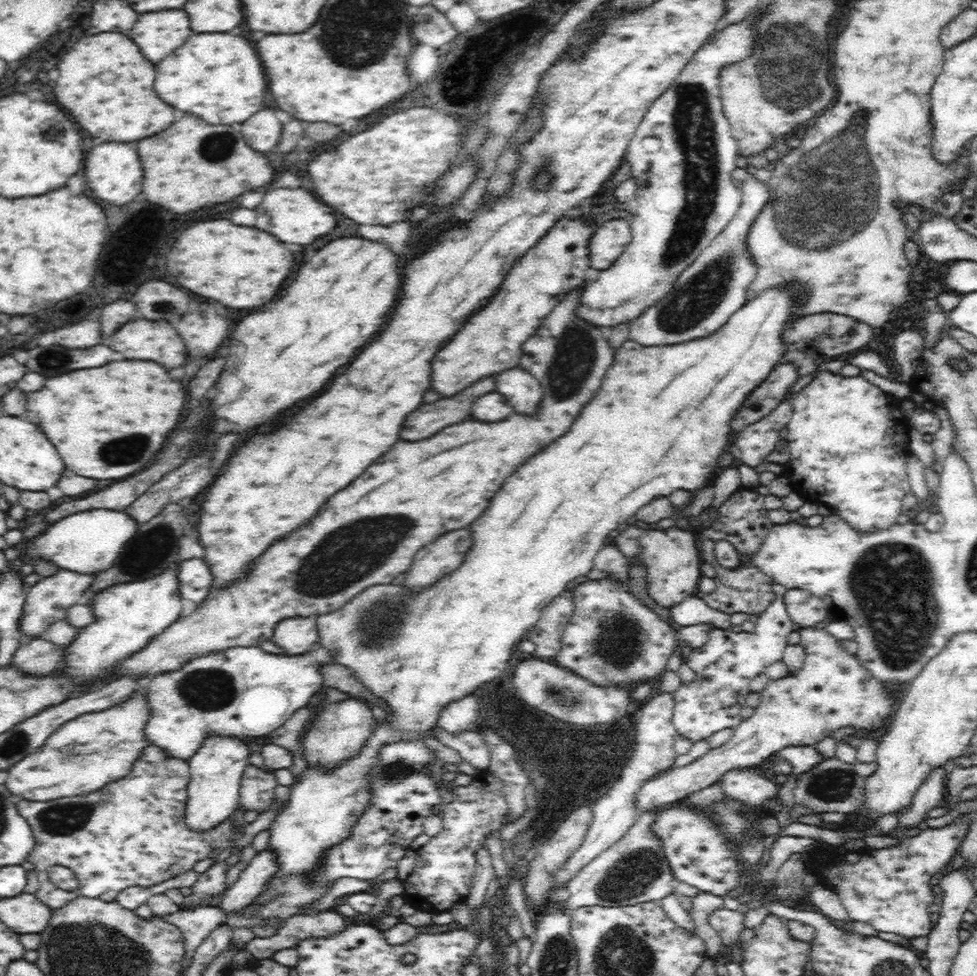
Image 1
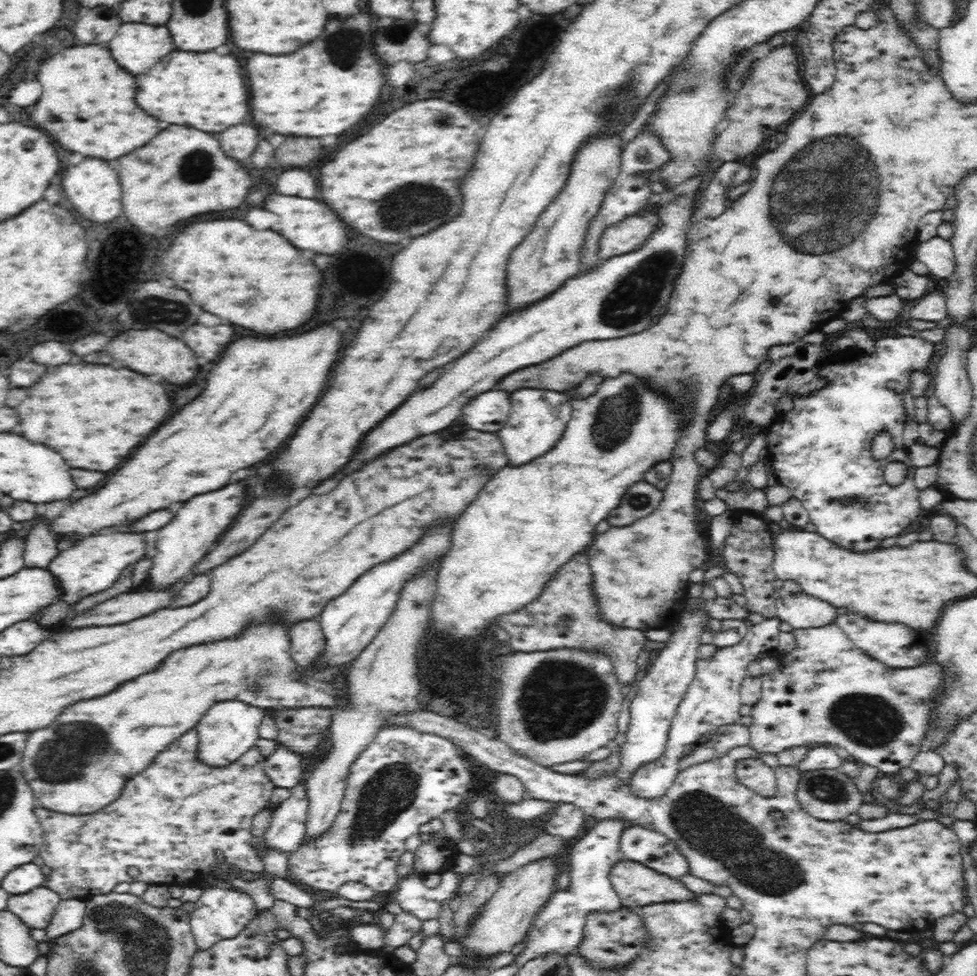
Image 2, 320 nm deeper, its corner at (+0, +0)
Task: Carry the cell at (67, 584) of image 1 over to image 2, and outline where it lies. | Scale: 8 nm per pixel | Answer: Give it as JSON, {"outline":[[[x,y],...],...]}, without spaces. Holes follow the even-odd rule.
{"outline":[[[118,532],[118,534],[98,534],[98,536],[80,538],[78,544],[74,542],[67,548],[68,550],[63,549],[60,554],[57,554],[47,568],[58,578],[64,592],[64,602],[74,604],[88,594],[96,594],[110,588],[124,569],[140,562],[146,556],[148,540],[146,534]]]}

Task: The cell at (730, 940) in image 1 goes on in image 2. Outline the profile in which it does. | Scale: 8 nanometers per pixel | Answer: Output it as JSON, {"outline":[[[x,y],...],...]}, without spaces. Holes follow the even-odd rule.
{"outline":[[[622,859],[614,864],[609,879],[626,907],[687,901],[695,897],[678,879],[630,860]]]}

